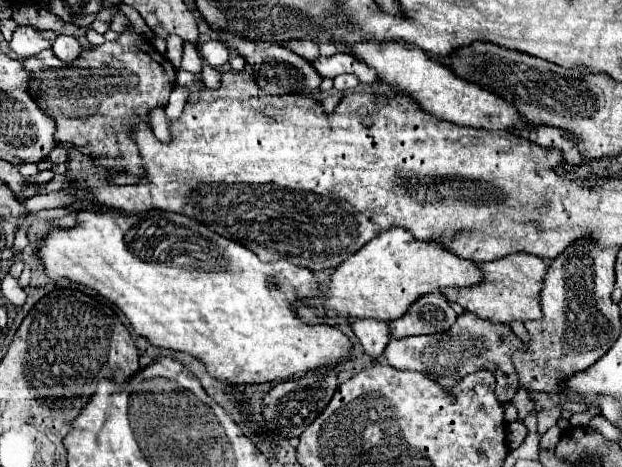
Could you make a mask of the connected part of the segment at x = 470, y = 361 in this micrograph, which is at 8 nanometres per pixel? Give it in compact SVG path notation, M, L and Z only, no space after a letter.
M465 311L457 319L457 323L447 333L437 335L415 335L415 337L403 337L403 339L389 339L389 347L385 347L385 357L391 367L397 369L413 369L419 373L427 373L427 377L435 379L443 387L453 387L461 377L473 371L503 371L507 377L497 377L497 385L507 385L507 401L511 401L513 391L519 387L517 375L511 363L511 355L515 349L521 349L519 337L501 323L493 323L489 319L479 319L477 315Z

